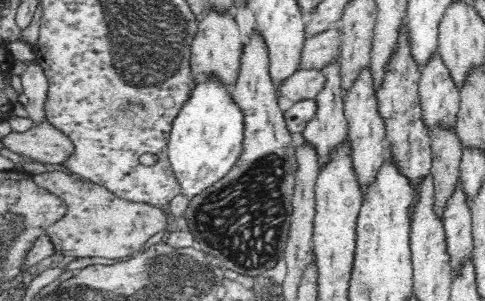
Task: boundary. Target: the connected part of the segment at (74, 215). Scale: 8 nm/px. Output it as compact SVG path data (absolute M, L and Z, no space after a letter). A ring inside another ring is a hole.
M66 169L54 170L41 174L31 175L37 186L56 194L66 206L66 214L55 224L49 226L46 234L54 244L55 250L62 252L64 256L77 258L109 258L120 259L127 255L133 255L141 246L155 234L163 232L167 227L167 216L163 210L147 202L133 202L125 200L111 192L108 188L75 176Z

